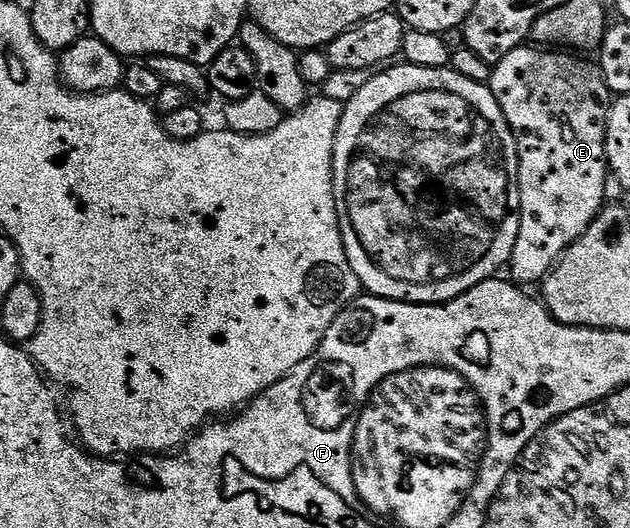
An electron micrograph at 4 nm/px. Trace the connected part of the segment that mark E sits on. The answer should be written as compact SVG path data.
M524 44L513 48L509 56L494 63L489 83L493 96L509 124L515 137L515 147L519 157L519 235L513 244L511 261L509 263L510 281L520 288L531 288L531 285L542 283L543 279L555 269L564 252L589 228L589 224L605 205L603 197L607 194L607 178L609 182L609 167L607 164L607 111L613 101L611 89L603 79L603 72L594 61L586 62L586 57L576 56L571 52L560 52L555 48L536 48L531 44Z

